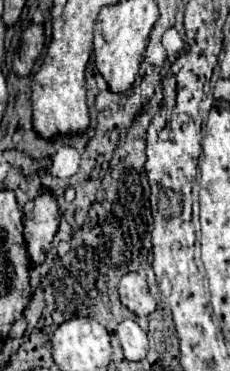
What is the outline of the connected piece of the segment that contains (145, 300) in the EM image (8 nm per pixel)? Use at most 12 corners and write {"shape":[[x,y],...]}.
{"shape":[[142,271],[124,275],[118,285],[122,305],[138,317],[156,309]]}

